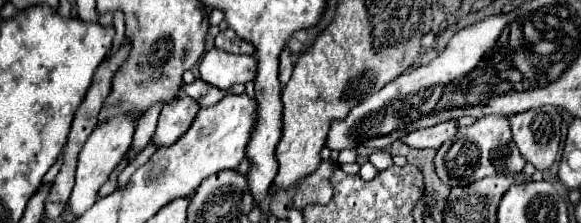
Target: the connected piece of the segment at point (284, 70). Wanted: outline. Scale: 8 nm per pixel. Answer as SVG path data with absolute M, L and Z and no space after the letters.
M285 47L283 53L281 53L281 65L279 65L279 81L281 85L285 85L291 77L291 71L293 71L293 61L291 61L291 51Z

